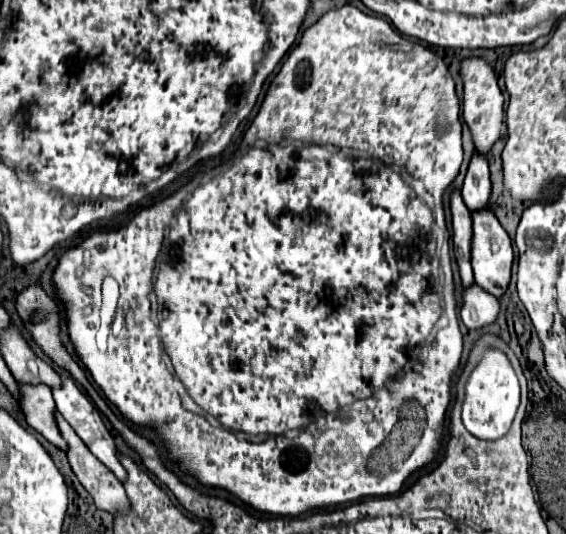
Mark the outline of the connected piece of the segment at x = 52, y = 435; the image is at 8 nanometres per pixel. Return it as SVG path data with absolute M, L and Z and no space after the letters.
M21 382L17 386L19 386L19 406L21 412L25 414L27 424L57 448L67 450L65 440L61 438L53 420L55 402L51 396L51 388L45 384L21 384Z

